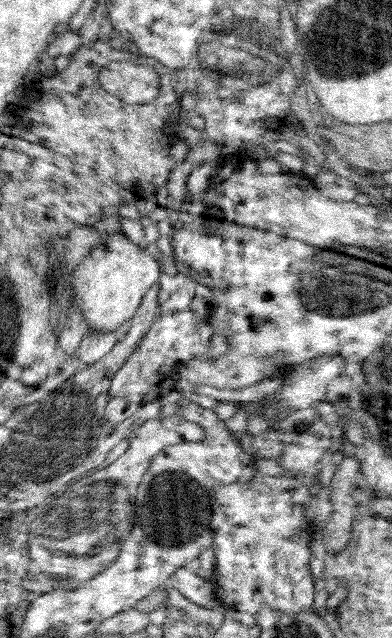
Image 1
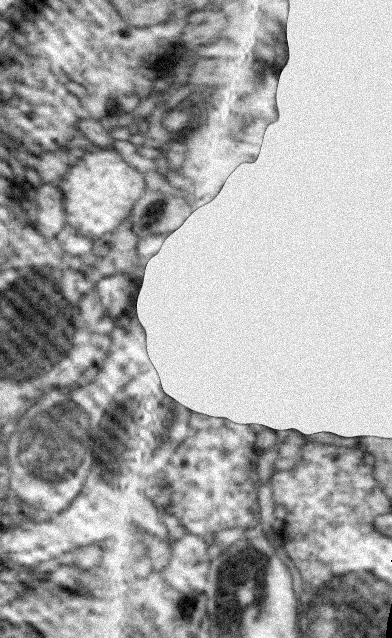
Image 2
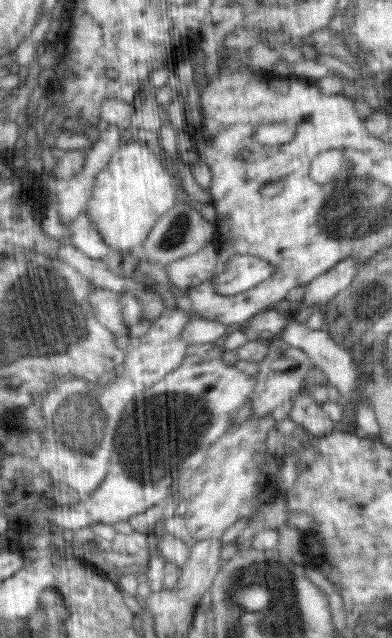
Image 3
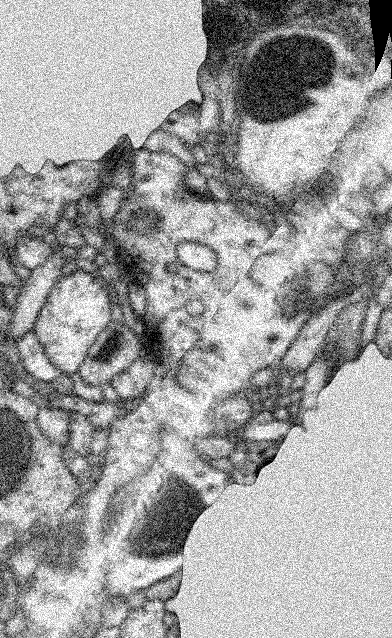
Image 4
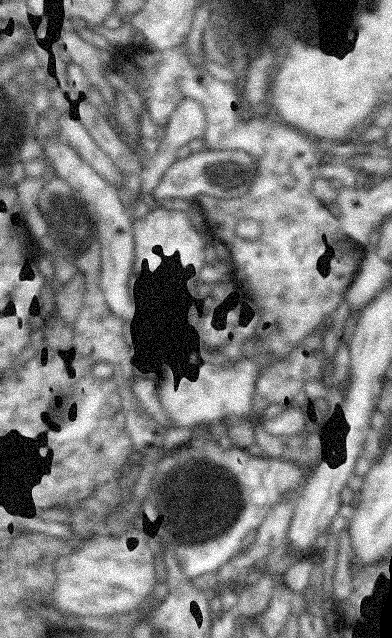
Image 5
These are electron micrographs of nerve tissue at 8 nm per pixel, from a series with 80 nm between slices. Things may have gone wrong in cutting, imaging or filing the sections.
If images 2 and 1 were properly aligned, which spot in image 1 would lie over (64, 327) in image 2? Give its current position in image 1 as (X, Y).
(87, 427)

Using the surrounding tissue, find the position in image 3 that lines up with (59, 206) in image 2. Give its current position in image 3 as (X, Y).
(77, 206)

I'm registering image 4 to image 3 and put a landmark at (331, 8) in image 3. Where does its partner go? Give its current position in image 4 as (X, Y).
(225, 131)

